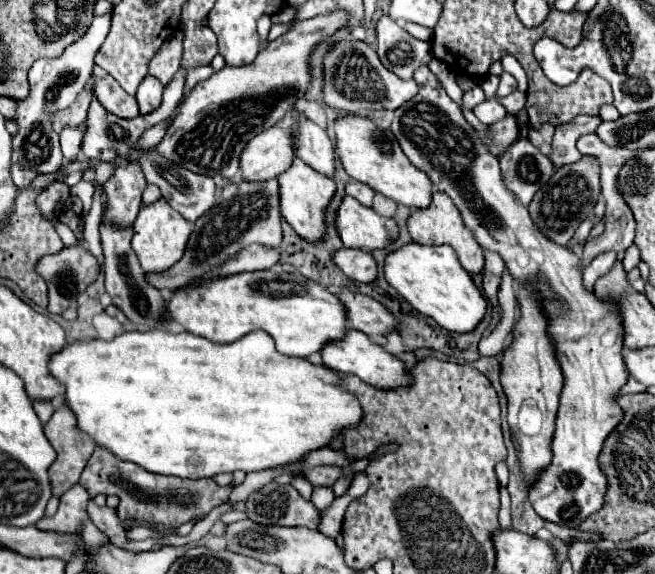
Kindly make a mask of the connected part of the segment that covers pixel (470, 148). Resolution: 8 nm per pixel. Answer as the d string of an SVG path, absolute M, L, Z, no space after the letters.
M419 67L413 79L419 85L419 93L395 111L391 123L391 131L403 153L429 175L437 191L453 199L479 245L497 251L515 281L521 283L537 273L545 273L555 293L561 295L561 305L555 301L547 301L545 305L551 317L549 335L563 367L565 387L553 437L553 463L529 489L529 501L541 519L573 529L603 507L607 477L599 467L599 453L609 433L623 419L623 411L615 399L627 383L629 373L621 353L623 323L619 307L609 301L601 303L593 291L585 289L579 257L571 253L571 247L553 243L537 229L527 207L505 187L499 161L485 151L485 145L477 139L477 131L465 121L459 105L449 99L429 67Z

